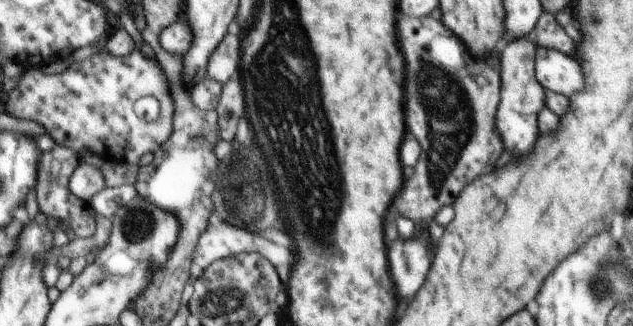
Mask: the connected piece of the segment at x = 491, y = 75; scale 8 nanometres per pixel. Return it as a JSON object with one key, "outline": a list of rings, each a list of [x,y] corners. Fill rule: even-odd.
{"outline":[[[430,16],[421,19],[417,19],[417,17],[401,17],[399,23],[397,23],[397,33],[399,33],[401,51],[403,51],[405,61],[407,61],[407,83],[405,83],[405,93],[407,93],[407,105],[405,105],[407,129],[409,129],[409,131],[417,137],[417,141],[421,143],[421,155],[419,155],[419,161],[417,161],[417,165],[415,165],[413,169],[413,177],[405,179],[405,185],[403,185],[401,193],[397,195],[397,199],[393,201],[393,207],[395,207],[395,213],[413,221],[417,230],[422,232],[429,229],[427,221],[434,219],[441,207],[445,207],[445,205],[454,206],[454,202],[459,196],[459,193],[461,193],[469,183],[476,180],[479,175],[485,175],[485,173],[493,171],[497,159],[499,159],[504,151],[503,141],[501,141],[501,137],[499,137],[499,133],[497,133],[497,127],[495,127],[495,113],[497,113],[499,106],[501,91],[501,55],[497,51],[493,51],[493,53],[485,55],[485,58],[473,57],[463,41],[451,35],[451,33],[445,29],[442,21],[436,21]]]}

